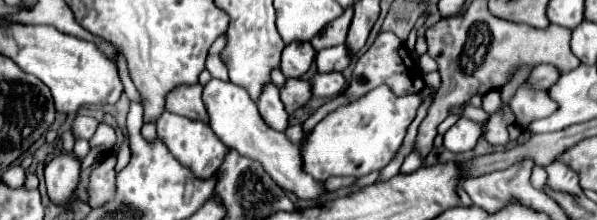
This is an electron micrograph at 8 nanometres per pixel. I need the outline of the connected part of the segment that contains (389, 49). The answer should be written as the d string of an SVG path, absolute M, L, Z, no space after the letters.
M382 31L374 45L358 59L356 67L354 67L354 73L352 73L352 79L348 83L348 89L344 93L340 93L338 97L334 97L332 101L324 103L320 109L316 109L306 121L304 121L304 133L310 133L314 129L314 125L318 121L322 121L328 113L332 113L334 109L342 107L342 105L348 105L356 99L360 99L362 95L366 95L368 91L380 87L380 85L388 85L392 89L394 95L408 95L408 93L418 93L424 89L424 79L422 79L422 71L420 67L416 65L416 61L410 57L410 51L406 49L406 45L392 33L392 31Z

